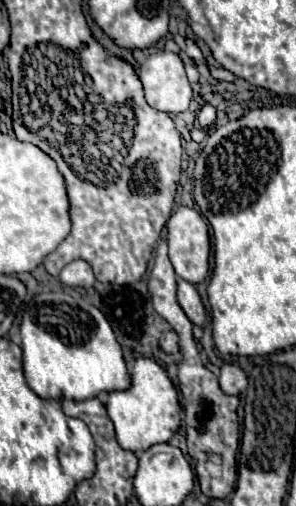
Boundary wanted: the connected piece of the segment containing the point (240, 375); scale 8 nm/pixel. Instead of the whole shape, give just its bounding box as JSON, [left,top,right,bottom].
[220,364,248,396]

